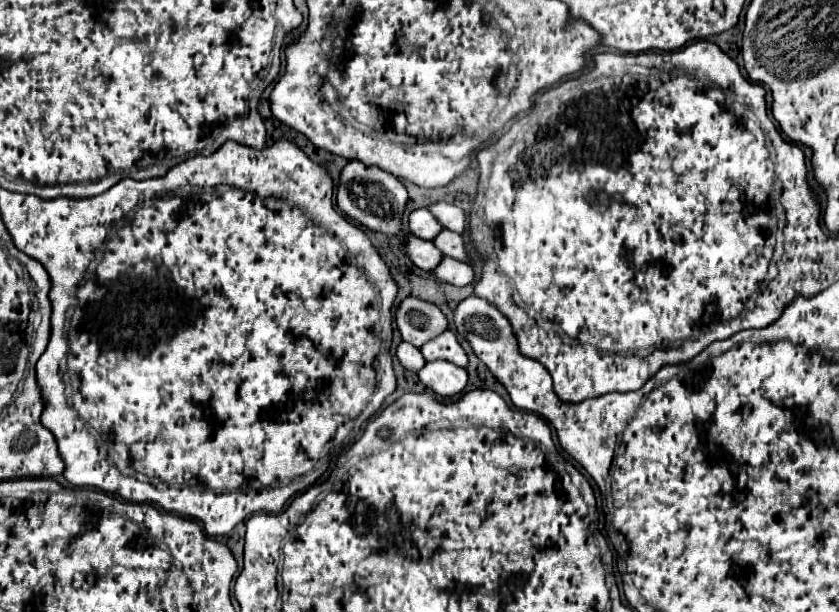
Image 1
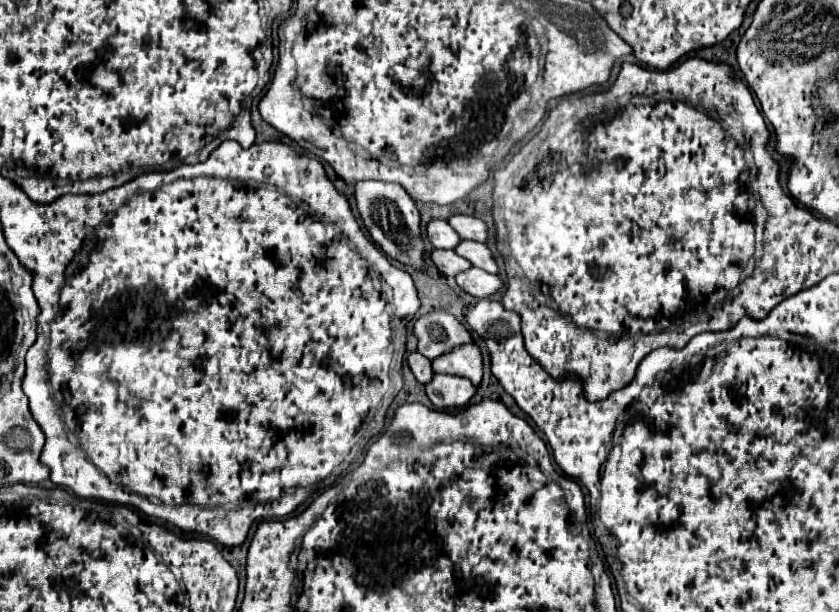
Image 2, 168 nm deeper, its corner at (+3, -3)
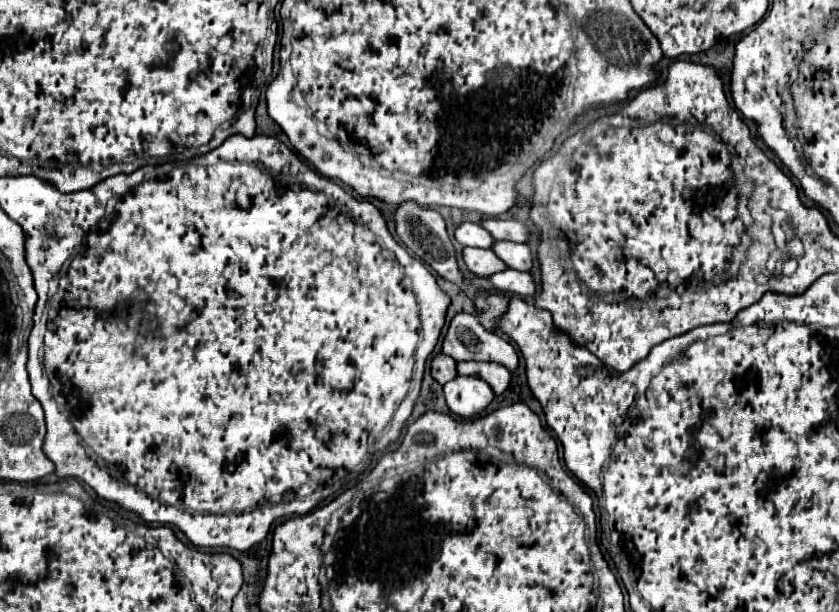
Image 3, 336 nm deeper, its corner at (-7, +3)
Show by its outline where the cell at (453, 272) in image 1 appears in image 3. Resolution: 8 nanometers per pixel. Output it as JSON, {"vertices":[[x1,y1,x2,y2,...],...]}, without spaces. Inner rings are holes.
{"vertices":[[504,270,496,272,490,282,496,286,500,292,508,294,518,294,518,296,534,296,536,294,536,282,530,272,518,272,518,270]]}

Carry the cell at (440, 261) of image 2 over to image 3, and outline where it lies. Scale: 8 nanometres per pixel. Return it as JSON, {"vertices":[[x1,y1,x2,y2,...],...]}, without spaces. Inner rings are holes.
{"vertices":[[464,248,464,262,476,276,492,276,508,268,492,250,484,248]]}

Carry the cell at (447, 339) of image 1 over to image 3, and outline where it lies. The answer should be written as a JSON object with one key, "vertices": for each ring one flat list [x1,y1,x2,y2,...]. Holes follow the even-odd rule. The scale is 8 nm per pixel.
{"vertices":[[458,362,458,374,460,376,478,376,490,384,496,396,504,394,510,386,512,374,506,372,500,364,486,364,486,362]]}

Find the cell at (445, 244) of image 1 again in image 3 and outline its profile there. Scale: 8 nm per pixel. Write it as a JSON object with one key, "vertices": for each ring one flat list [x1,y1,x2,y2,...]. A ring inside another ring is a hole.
{"vertices":[[498,242,492,248,498,252,498,256,514,270,532,270,532,250,528,244,518,244,518,242]]}

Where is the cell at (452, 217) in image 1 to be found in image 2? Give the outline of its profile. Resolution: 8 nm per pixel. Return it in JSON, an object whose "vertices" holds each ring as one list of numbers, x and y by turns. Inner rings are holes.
{"vertices":[[454,214,448,218,448,224,460,234,462,240,476,240,476,242,486,242,486,224,468,214]]}

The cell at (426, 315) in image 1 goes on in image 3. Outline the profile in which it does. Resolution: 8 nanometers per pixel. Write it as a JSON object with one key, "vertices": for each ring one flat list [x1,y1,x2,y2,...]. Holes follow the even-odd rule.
{"vertices":[[456,314,450,322,448,334,442,344,442,352,452,356,456,362,482,360,506,366,510,372,518,368,518,354,514,346,492,332,486,332,476,316]]}

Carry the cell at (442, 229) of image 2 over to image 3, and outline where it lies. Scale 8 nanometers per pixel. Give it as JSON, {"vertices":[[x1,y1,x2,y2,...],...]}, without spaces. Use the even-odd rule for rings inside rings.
{"vertices":[[464,222,456,228,456,240,462,246,476,246,476,248,492,248,496,244,494,236,488,230,472,222]]}

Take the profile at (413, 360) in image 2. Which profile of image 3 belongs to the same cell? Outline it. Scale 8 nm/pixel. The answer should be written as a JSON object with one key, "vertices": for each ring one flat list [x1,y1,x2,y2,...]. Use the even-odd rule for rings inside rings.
{"vertices":[[438,354,434,360,432,360,432,376,434,380,438,380,440,384,446,384,450,380,454,380,458,376,458,370,456,370,456,362,446,356,446,354]]}

